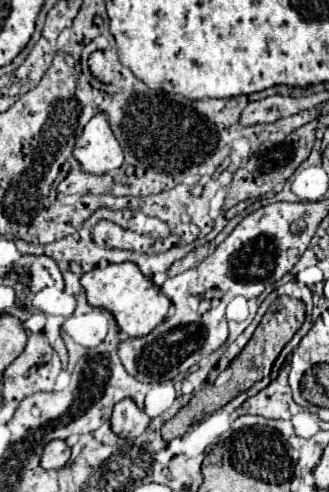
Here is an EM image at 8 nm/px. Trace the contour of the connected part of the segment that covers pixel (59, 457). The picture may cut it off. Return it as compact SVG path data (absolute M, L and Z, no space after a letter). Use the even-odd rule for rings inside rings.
M55 439L43 447L39 465L43 469L61 469L69 461L69 455L71 455L71 449L65 445L65 441Z

